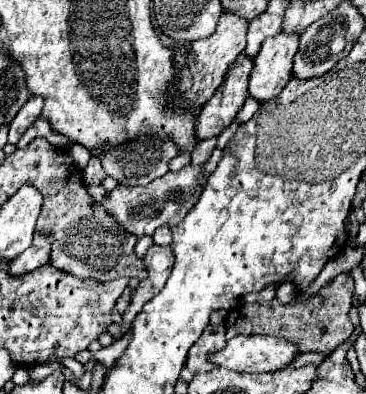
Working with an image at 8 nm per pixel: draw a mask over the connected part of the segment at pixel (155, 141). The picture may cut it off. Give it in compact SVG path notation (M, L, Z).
M143 134L143 136L137 136L133 140L123 142L119 146L93 148L91 154L101 160L105 174L115 178L119 184L123 184L123 186L145 186L147 182L153 182L155 178L161 178L169 172L169 160L173 160L179 154L179 146L173 142L173 138Z

